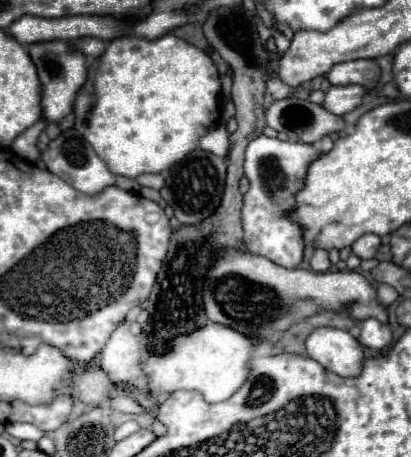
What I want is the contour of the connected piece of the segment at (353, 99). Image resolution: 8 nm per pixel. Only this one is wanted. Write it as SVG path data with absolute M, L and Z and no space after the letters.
M347 85L347 87L331 87L325 93L323 107L335 115L345 115L363 103L367 89L363 85Z

